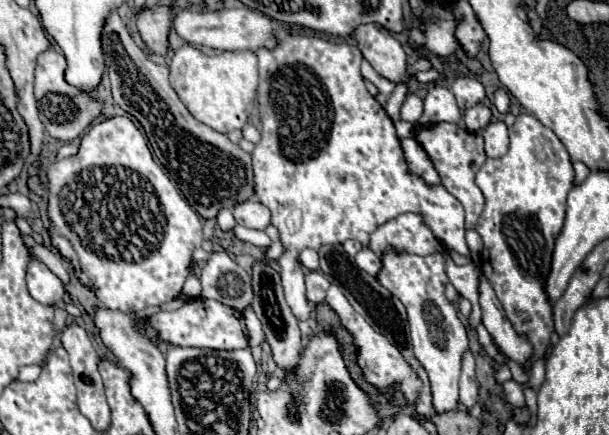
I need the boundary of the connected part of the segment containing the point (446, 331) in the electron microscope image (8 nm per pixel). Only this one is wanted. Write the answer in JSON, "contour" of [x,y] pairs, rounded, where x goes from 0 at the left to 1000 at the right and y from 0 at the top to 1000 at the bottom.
{"contour":[[[634,577],[627,591],[627,623],[617,637],[644,678],[650,678],[667,715],[670,743],[677,761],[677,793],[680,816],[703,857],[706,899],[709,899],[709,936],[713,949],[726,954],[736,945],[752,940],[752,867],[759,816],[768,802],[765,752],[752,733],[749,706],[729,683],[729,660],[736,651],[729,623],[729,591],[726,586],[670,586],[670,582],[647,582]]]}

